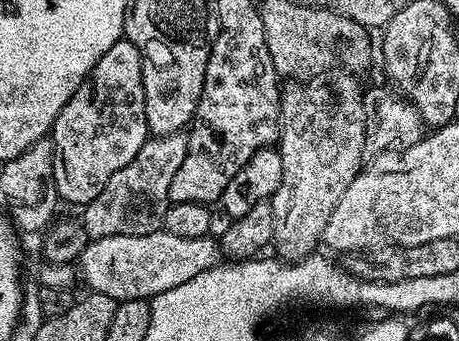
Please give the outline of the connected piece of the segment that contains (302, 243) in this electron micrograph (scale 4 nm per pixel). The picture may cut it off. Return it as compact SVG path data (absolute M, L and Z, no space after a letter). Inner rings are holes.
M318 73L305 81L290 81L282 87L280 102L280 134L276 149L282 158L284 173L280 177L280 189L270 200L272 217L274 218L273 250L283 260L293 261L305 259L315 254L319 246L324 225L328 225L328 217L332 217L332 209L336 209L336 201L344 197L344 189L353 181L364 163L366 149L365 115L362 97L363 85L357 83L350 73Z

